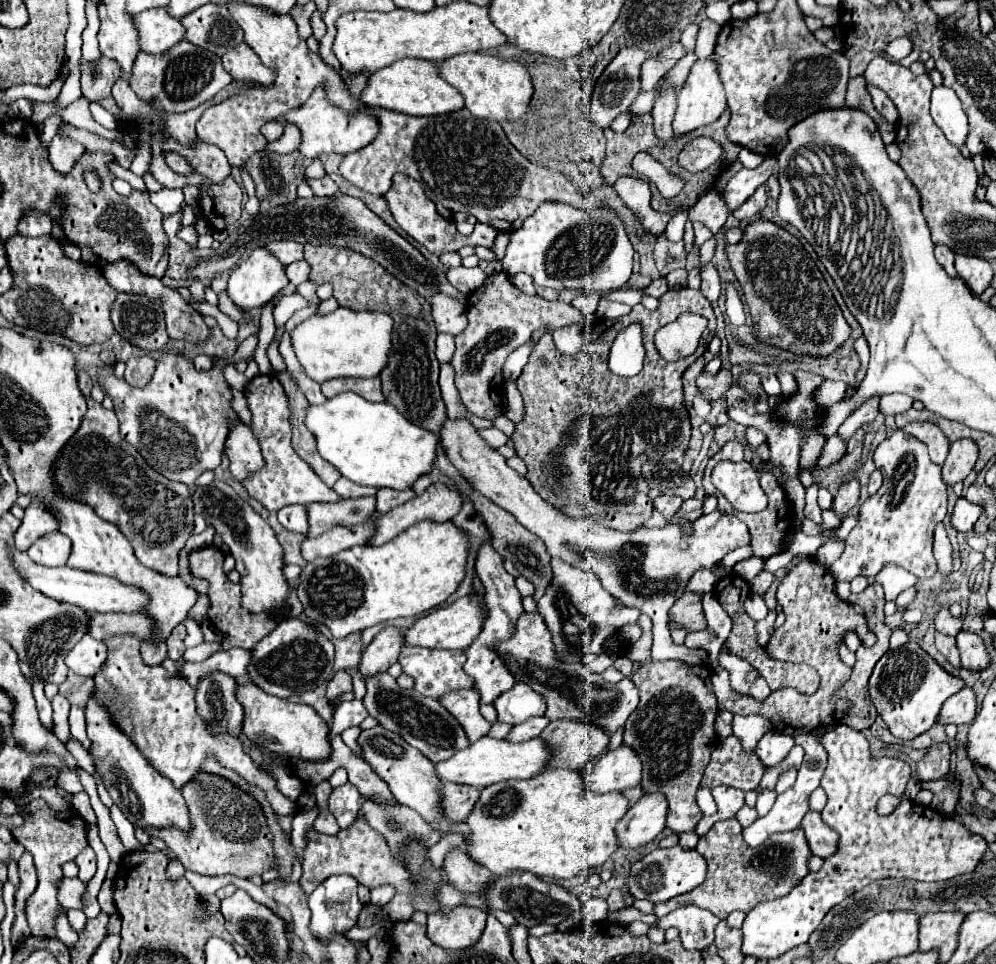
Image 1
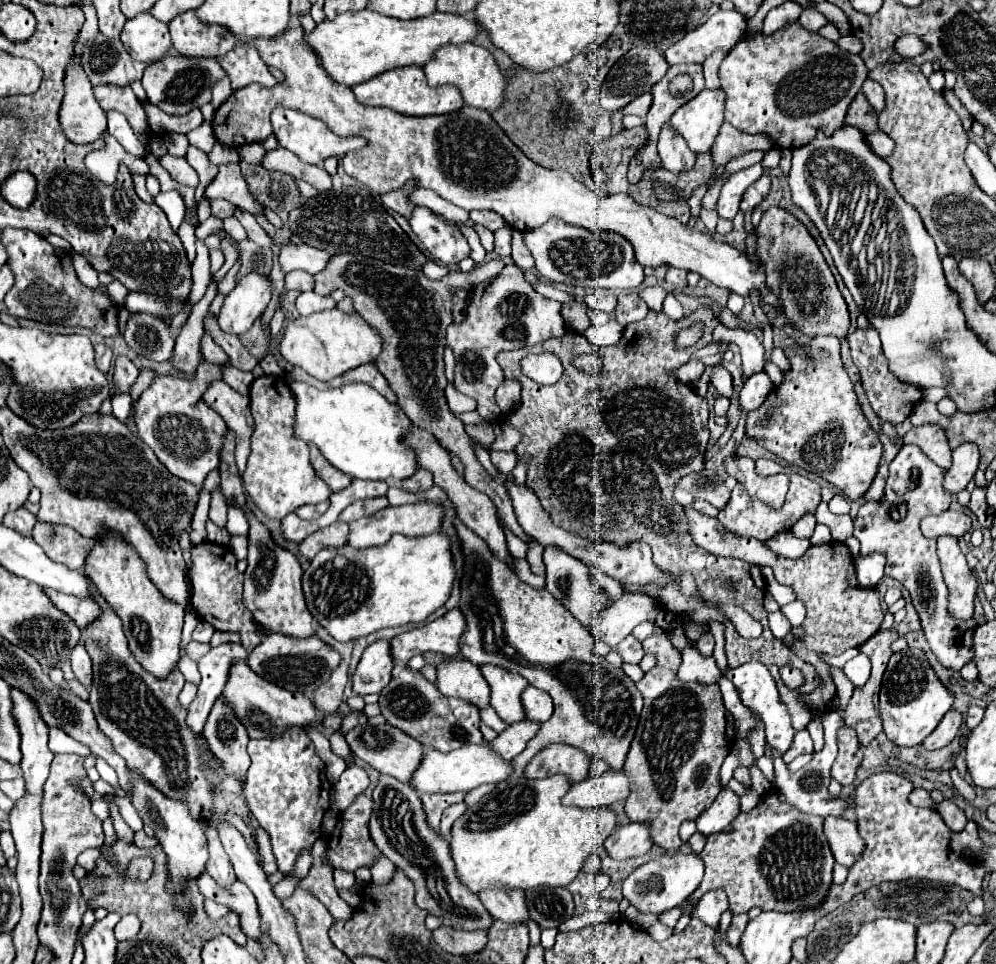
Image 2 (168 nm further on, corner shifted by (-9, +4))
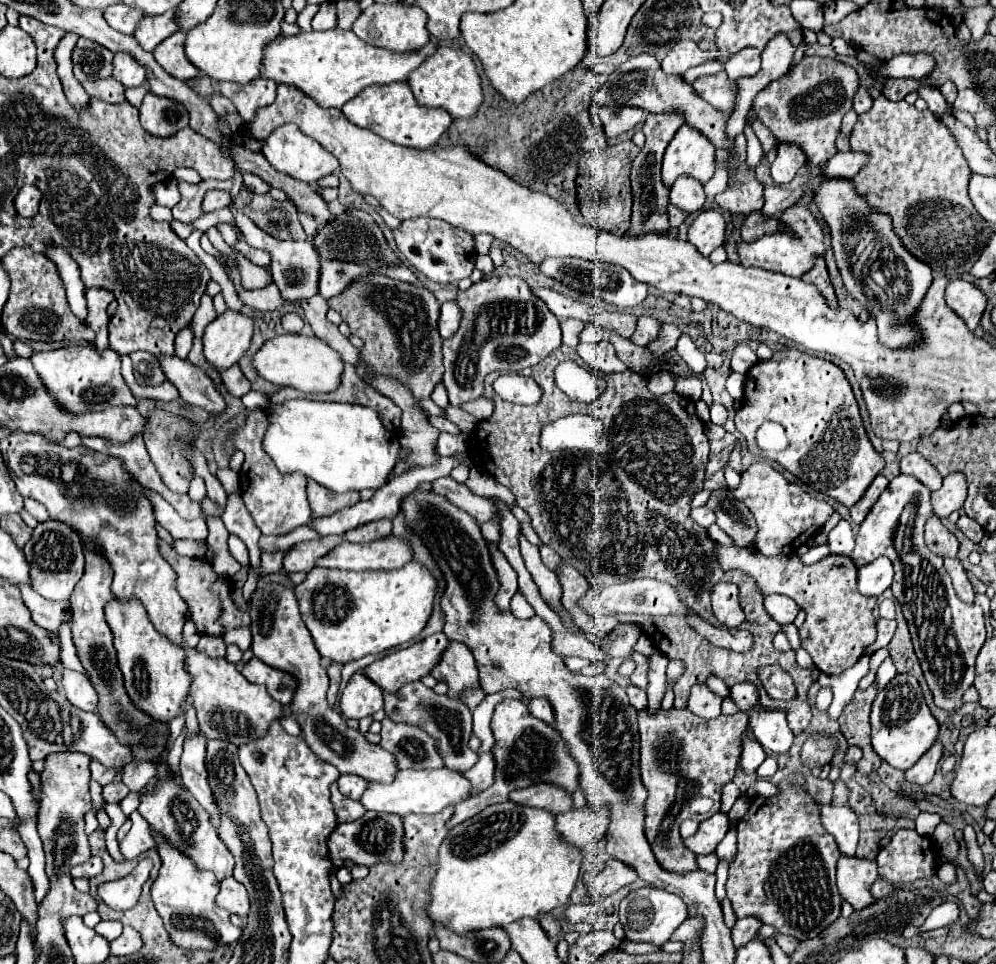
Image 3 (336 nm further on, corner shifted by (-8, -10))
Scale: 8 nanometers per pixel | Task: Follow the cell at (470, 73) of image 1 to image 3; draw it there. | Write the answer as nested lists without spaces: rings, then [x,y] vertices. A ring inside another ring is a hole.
[[[437,45],[437,51],[433,55],[429,55],[415,71],[409,73],[407,83],[419,105],[441,107],[451,117],[467,119],[469,115],[473,115],[473,111],[477,111],[477,107],[481,105],[481,99],[483,99],[481,79],[479,79],[473,59],[467,53],[463,53],[461,49],[451,49],[451,47],[443,47],[443,45]]]

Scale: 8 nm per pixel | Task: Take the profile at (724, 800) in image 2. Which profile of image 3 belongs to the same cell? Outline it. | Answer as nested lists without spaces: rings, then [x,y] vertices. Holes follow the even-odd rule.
[[[717,813],[713,817],[709,817],[707,821],[703,821],[697,829],[697,833],[689,839],[685,839],[685,847],[691,849],[695,855],[707,855],[707,853],[715,853],[719,841],[725,837],[725,833],[729,831],[729,819],[725,813]]]

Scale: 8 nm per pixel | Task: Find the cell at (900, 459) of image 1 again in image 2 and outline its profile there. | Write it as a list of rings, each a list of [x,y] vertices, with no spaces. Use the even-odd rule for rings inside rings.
[[[902,445],[898,455],[894,457],[894,461],[890,463],[890,477],[886,481],[886,489],[884,489],[884,495],[882,499],[878,501],[866,501],[860,511],[858,511],[858,517],[854,521],[854,537],[860,541],[860,555],[866,557],[870,553],[882,553],[886,557],[886,575],[892,577],[892,579],[898,579],[912,595],[912,603],[920,615],[920,621],[922,621],[922,627],[924,627],[924,635],[930,643],[930,649],[936,653],[938,661],[954,671],[960,671],[962,665],[966,661],[972,659],[972,641],[970,641],[970,635],[976,627],[976,621],[970,619],[970,621],[954,621],[952,617],[948,617],[946,613],[946,595],[948,595],[948,589],[946,589],[946,583],[942,579],[942,571],[940,571],[940,561],[938,561],[938,555],[936,555],[936,539],[930,539],[930,537],[924,537],[922,531],[920,531],[920,521],[922,517],[926,515],[940,515],[944,511],[948,511],[950,507],[950,501],[952,501],[952,495],[944,489],[942,481],[944,481],[944,475],[946,475],[946,469],[938,467],[934,461],[930,461],[930,457],[926,457],[926,453],[922,453],[922,449],[918,445]]]

